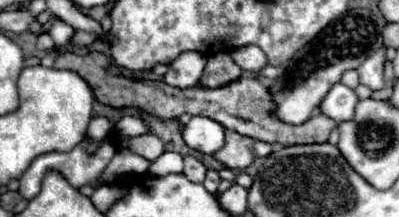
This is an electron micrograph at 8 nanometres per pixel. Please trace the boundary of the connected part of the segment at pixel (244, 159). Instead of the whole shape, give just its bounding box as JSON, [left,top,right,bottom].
[213,130,255,170]

